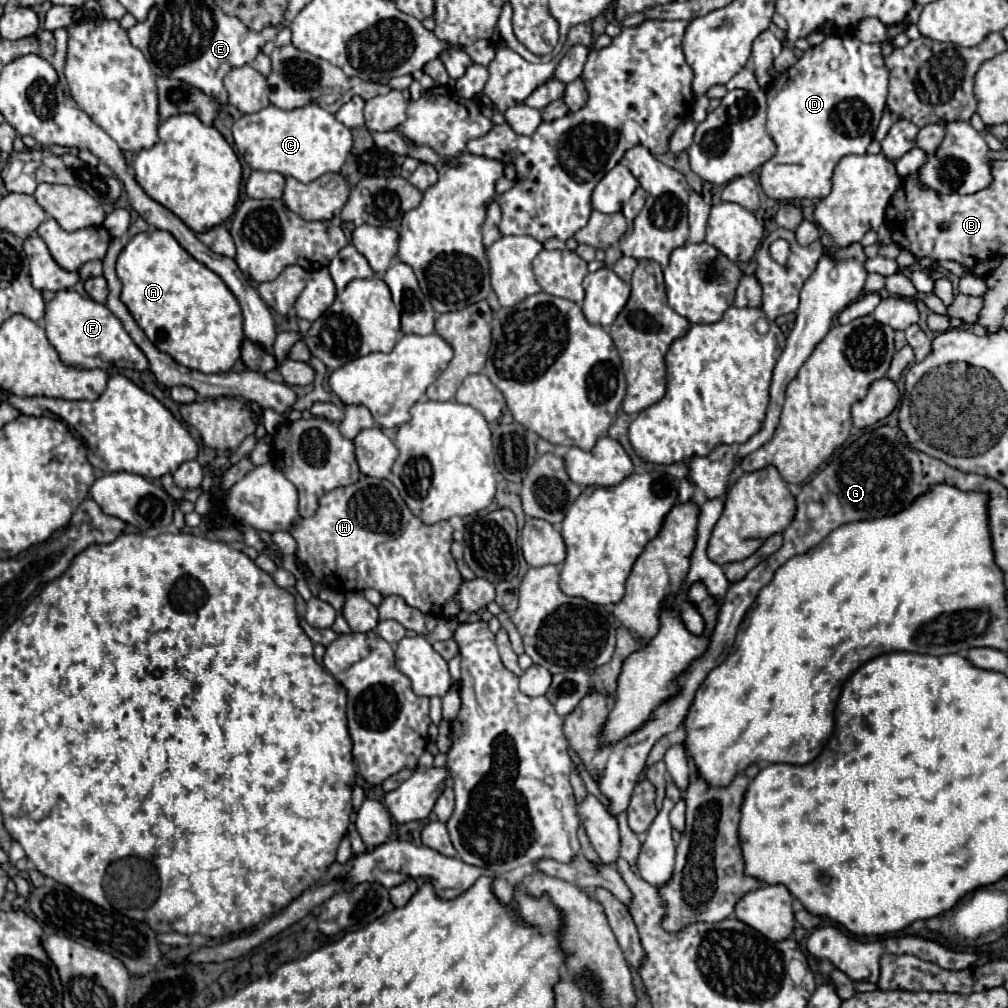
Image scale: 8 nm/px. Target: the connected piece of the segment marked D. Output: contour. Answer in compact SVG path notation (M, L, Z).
M839 35L825 37L821 45L815 45L791 69L779 75L779 79L767 87L767 133L773 137L777 153L773 155L773 161L767 161L761 167L761 187L765 194L777 201L827 197L831 191L831 173L839 159L849 153L865 155L869 143L873 141L873 133L877 131L879 119L885 111L887 83L889 73L881 57L881 45L867 45L857 37Z

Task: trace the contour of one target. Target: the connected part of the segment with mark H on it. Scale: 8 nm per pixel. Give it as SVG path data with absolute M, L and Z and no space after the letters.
M361 477L349 487L339 487L325 493L319 499L319 509L307 519L297 519L291 529L291 537L297 541L297 559L299 563L315 577L319 583L329 583L341 593L359 593L363 589L375 589L383 597L397 595L409 607L419 609L425 615L455 619L461 609L455 601L455 593L463 583L463 577L457 569L457 563L451 555L453 527L447 521L425 525L421 523L405 505L395 485L387 479Z

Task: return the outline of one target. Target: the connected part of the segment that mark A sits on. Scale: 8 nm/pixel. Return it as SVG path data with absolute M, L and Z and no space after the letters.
M153 229L137 233L123 247L117 259L117 277L123 283L121 301L131 311L137 325L145 331L149 341L163 353L171 355L179 365L201 371L201 373L225 373L241 355L243 341L243 315L235 295L227 289L217 273L195 261L171 233Z

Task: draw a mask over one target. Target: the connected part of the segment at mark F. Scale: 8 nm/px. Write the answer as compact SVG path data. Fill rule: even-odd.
M59 291L57 297L47 303L45 331L61 361L69 367L107 371L117 365L131 365L137 371L149 371L145 353L129 337L123 323L105 305L85 299L75 291Z

